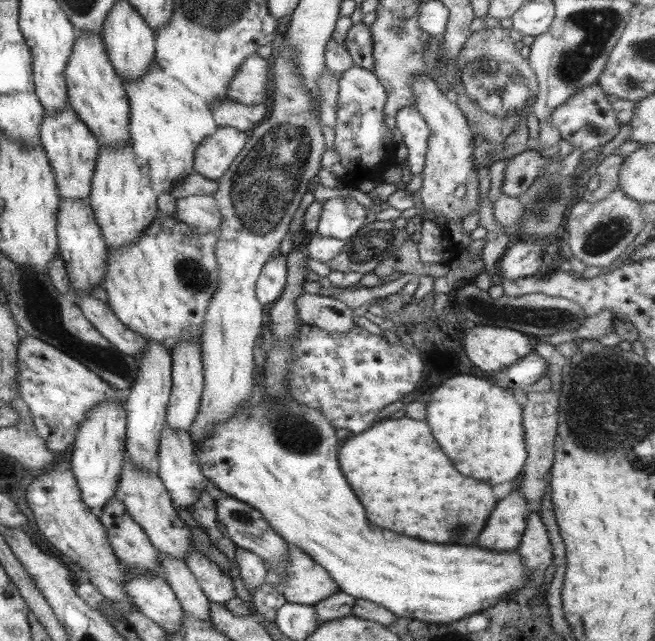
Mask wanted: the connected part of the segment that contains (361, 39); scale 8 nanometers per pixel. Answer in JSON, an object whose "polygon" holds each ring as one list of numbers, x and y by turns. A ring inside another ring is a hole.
{"polygon":[[354,23,348,29,342,45,352,55,354,65,373,70,373,38,370,27,364,23]]}

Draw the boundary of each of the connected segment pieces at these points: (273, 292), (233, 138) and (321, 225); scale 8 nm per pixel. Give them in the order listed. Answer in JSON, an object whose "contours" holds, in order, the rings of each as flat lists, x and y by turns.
{"contours":[[[288,254,272,258,262,267,255,291,260,304,267,308,280,298,287,279]],[[219,127,194,155,194,171,207,180,218,182,246,146,248,136,240,130]],[[334,197,322,204,322,214,315,230,317,234,345,241,366,222,363,204,353,197]]]}

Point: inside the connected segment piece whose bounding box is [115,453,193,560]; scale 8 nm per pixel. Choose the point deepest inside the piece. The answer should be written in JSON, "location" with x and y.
{"location":[144,495]}

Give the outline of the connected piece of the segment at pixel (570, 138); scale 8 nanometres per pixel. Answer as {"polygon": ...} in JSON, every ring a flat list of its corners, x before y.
{"polygon":[[597,82,584,86,582,90,570,96,564,104,554,110,550,122,558,130,561,139,572,144,574,149,580,150,582,155,612,141,621,128,612,103,608,101,607,94]]}

